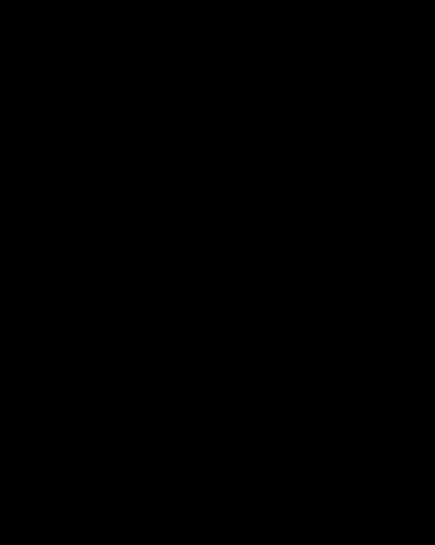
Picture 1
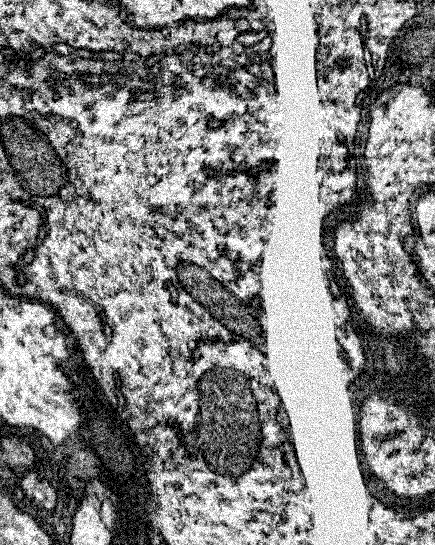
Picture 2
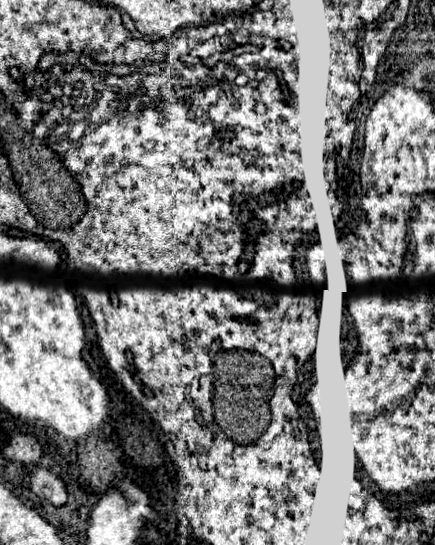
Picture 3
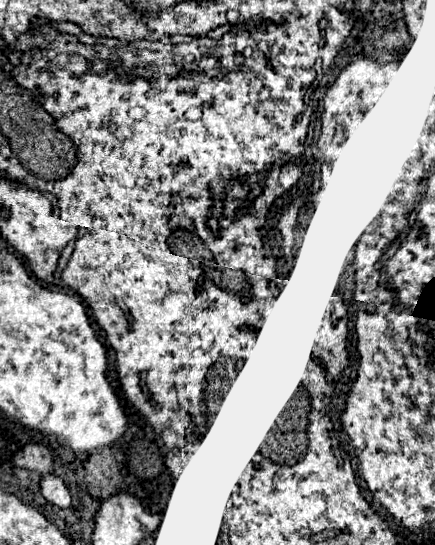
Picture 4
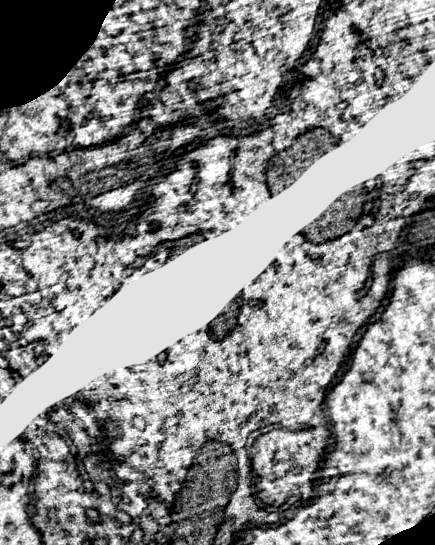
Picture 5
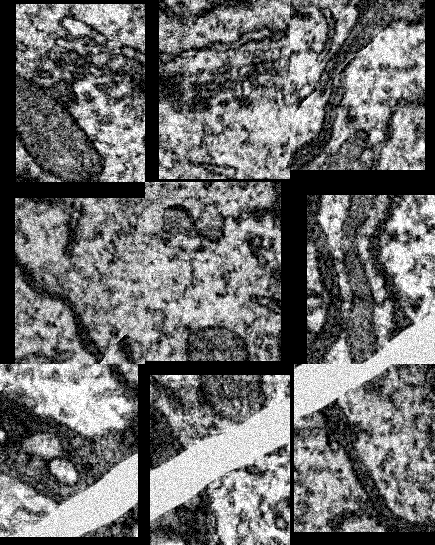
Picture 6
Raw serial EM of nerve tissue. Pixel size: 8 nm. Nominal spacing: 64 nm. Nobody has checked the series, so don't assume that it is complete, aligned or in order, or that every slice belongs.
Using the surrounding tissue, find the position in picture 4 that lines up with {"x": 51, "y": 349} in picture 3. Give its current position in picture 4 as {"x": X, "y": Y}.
{"x": 69, "y": 368}

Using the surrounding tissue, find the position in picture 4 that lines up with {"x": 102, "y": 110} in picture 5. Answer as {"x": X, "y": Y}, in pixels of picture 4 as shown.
{"x": 405, "y": 268}

